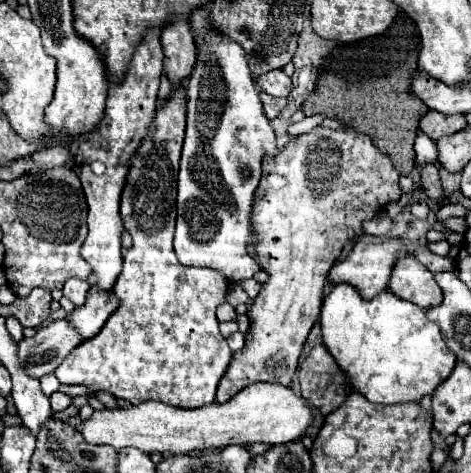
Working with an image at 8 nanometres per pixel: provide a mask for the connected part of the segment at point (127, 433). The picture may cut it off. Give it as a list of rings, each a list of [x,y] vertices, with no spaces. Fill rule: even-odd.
[[[256,382],[234,394],[228,402],[202,408],[176,408],[164,402],[142,402],[130,408],[94,410],[94,414],[76,428],[88,444],[108,444],[116,450],[134,446],[146,454],[154,452],[192,452],[206,448],[222,448],[228,444],[282,444],[298,440],[312,420],[312,412],[304,404],[302,396],[296,396],[290,388],[274,386],[268,382]]]

